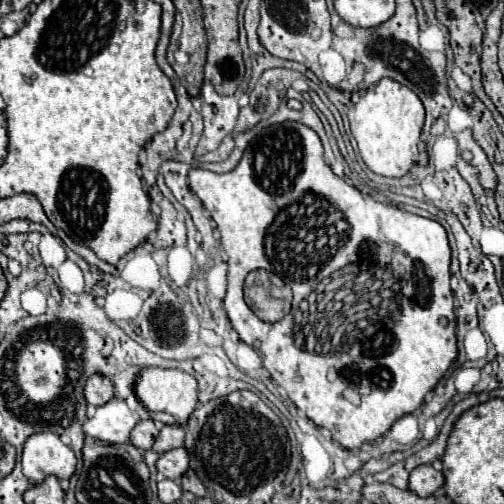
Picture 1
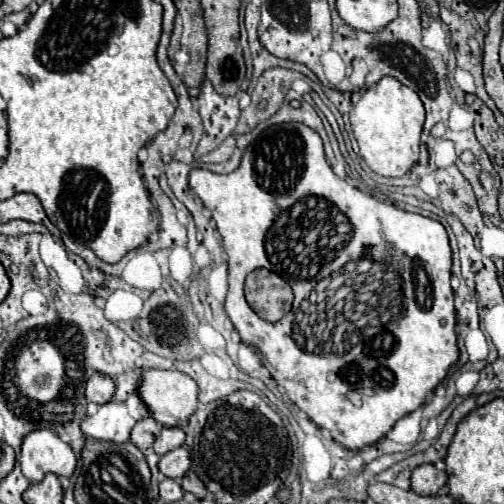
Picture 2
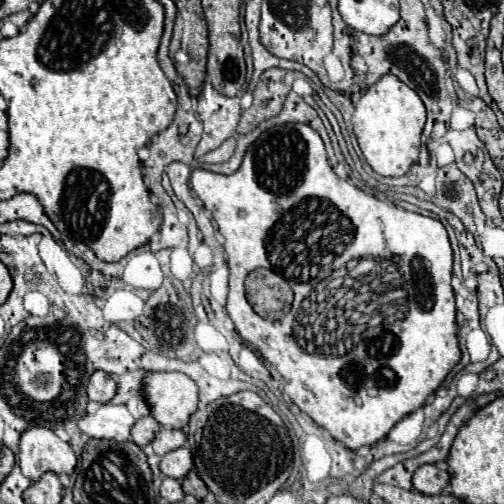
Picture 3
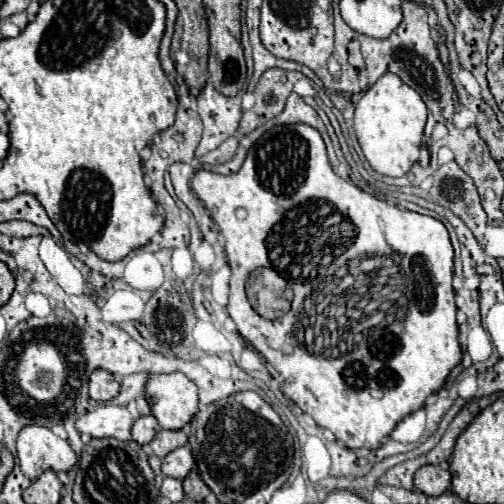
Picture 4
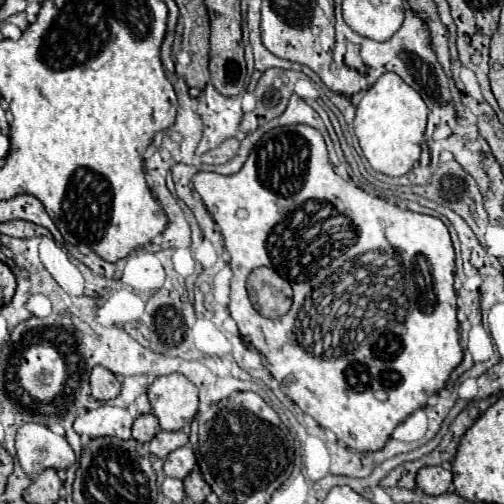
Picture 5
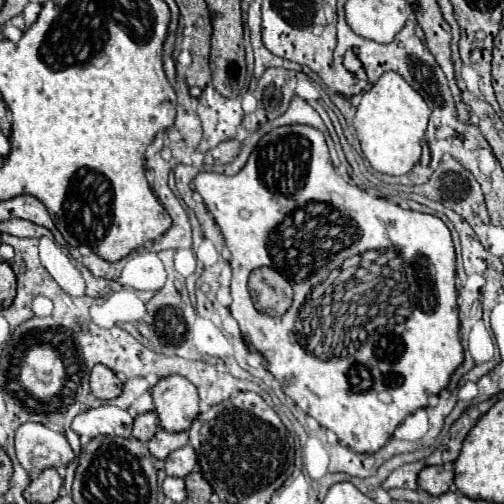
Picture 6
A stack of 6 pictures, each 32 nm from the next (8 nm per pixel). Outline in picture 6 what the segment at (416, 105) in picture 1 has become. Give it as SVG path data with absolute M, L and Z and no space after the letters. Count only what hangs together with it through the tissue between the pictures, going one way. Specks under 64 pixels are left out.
M396 72L382 74L378 82L368 92L362 94L362 102L354 116L356 136L372 168L392 176L408 174L412 166L420 160L428 116L430 108L426 106L424 98L400 74Z

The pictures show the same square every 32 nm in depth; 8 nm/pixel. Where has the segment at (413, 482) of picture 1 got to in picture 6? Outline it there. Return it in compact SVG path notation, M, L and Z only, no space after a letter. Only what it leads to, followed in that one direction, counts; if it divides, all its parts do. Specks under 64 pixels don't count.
M426 466L418 474L418 486L434 496L448 492L452 488L452 484L454 484L454 472L442 468L442 466Z

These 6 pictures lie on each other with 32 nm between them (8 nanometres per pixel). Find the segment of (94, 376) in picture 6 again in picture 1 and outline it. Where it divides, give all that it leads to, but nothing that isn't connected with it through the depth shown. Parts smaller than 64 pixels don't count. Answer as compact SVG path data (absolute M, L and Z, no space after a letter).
M94 374L88 378L86 386L84 386L84 396L88 404L94 406L102 406L106 404L114 394L114 384L110 382L110 378L102 376L102 374Z

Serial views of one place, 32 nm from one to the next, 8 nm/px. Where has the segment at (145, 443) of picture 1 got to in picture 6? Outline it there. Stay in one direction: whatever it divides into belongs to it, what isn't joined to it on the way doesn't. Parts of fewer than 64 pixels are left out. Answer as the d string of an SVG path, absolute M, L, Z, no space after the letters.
M144 412L144 414L138 414L138 416L136 416L132 434L134 434L138 440L148 442L158 430L160 430L160 420L158 420L156 412Z

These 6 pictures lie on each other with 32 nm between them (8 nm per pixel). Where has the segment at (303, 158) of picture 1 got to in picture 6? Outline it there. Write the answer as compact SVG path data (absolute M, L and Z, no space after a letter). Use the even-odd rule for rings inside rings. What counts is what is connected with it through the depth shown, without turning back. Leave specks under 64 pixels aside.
M280 126L268 132L254 152L250 154L246 166L234 174L234 176L224 176L216 172L200 172L194 178L194 188L196 192L204 198L204 204L208 212L214 216L216 212L216 224L220 226L226 246L230 248L230 266L232 266L232 304L230 312L238 320L242 336L266 358L266 368L274 374L274 378L280 382L282 390L286 396L290 396L308 416L316 418L318 424L324 428L332 430L342 444L352 448L354 452L378 452L386 440L392 436L398 424L410 414L414 414L418 408L428 406L428 396L440 394L442 388L448 386L450 376L454 370L462 364L464 360L464 348L460 342L460 322L458 322L458 306L456 306L456 286L454 286L454 276L456 276L456 256L454 256L454 244L448 226L434 214L422 214L414 210L404 210L398 204L388 202L386 198L370 196L368 192L360 190L358 186L348 184L344 178L340 178L334 172L332 160L328 156L328 146L324 140L324 134L312 126ZM260 266L272 266L284 278L292 282L294 288L294 302L290 310L282 318L272 318L266 314L260 314L252 300L248 289L248 276L254 268ZM380 392L388 392L392 396L392 402L386 404L378 398Z

